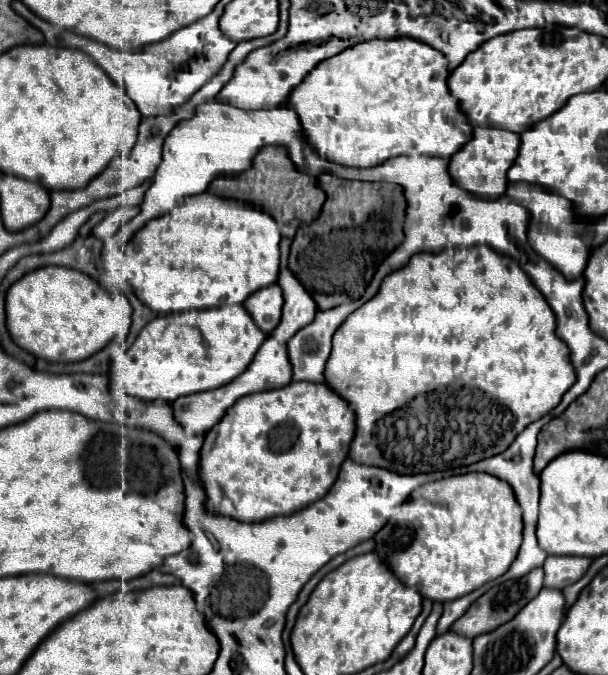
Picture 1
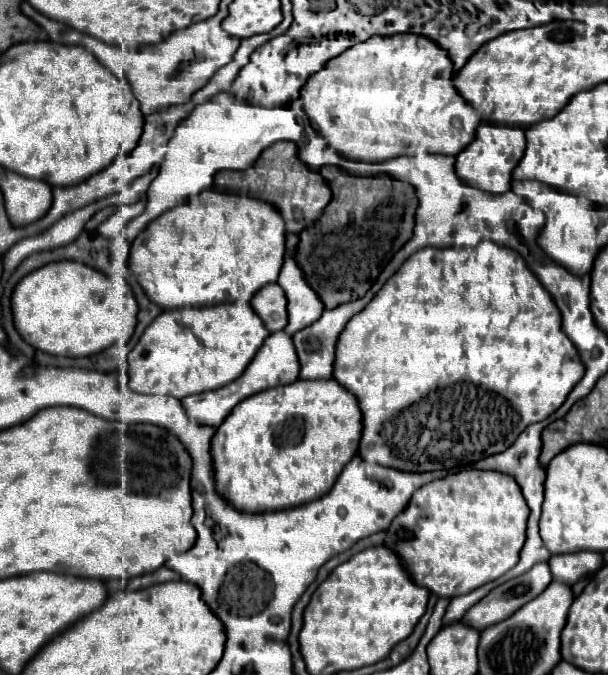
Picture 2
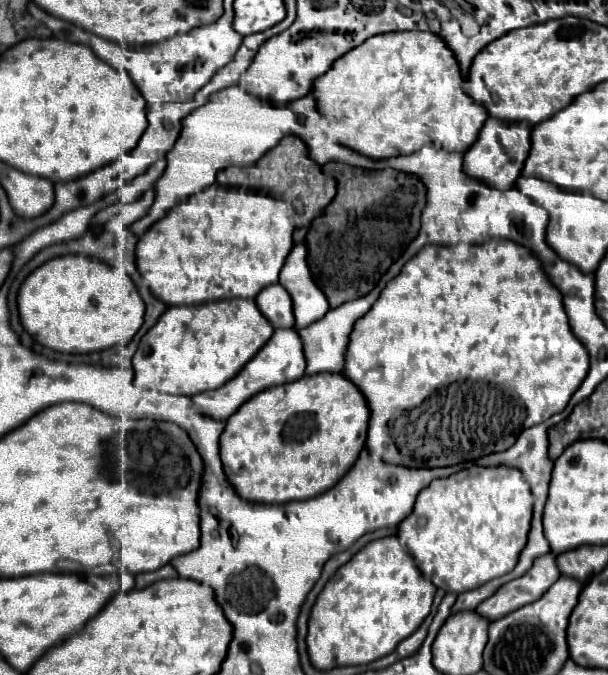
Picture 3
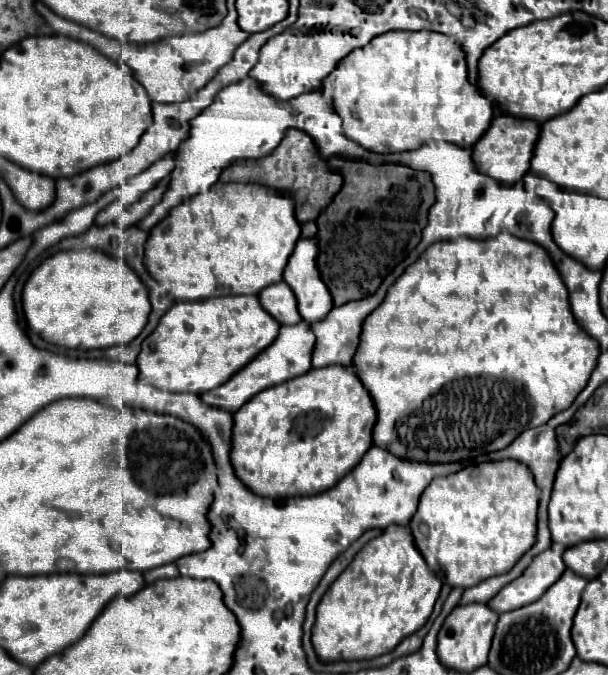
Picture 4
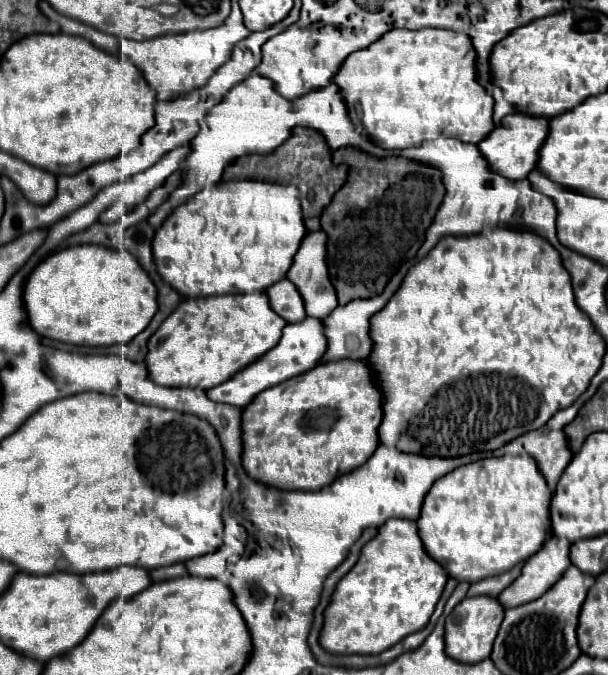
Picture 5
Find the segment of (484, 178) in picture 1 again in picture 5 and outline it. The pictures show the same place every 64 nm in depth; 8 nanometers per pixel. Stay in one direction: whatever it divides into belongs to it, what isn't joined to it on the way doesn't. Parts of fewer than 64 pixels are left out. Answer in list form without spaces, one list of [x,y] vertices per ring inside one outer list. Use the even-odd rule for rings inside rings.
[[[508,114],[500,122],[500,126],[496,126],[490,132],[490,136],[486,136],[478,144],[478,148],[480,148],[480,154],[488,160],[490,170],[494,170],[496,174],[508,180],[520,180],[520,178],[526,178],[530,170],[534,170],[538,160],[538,150],[546,138],[546,132],[548,132],[548,120],[544,118],[534,118],[526,114]]]

